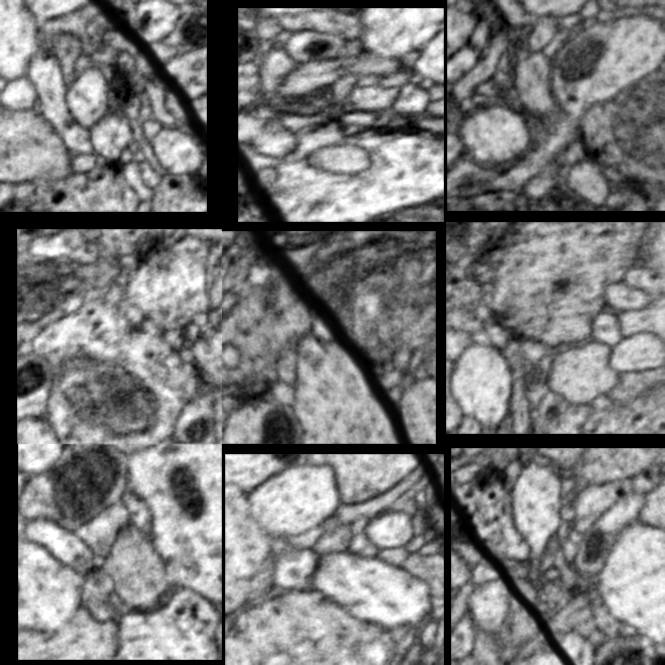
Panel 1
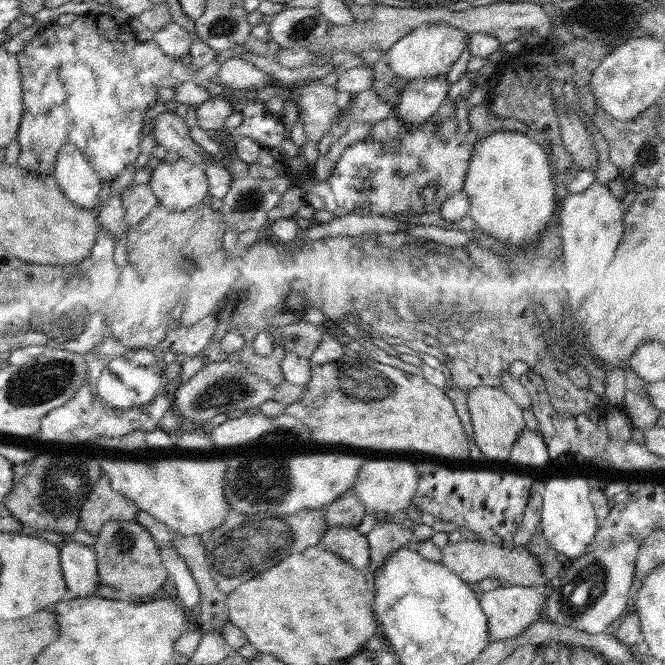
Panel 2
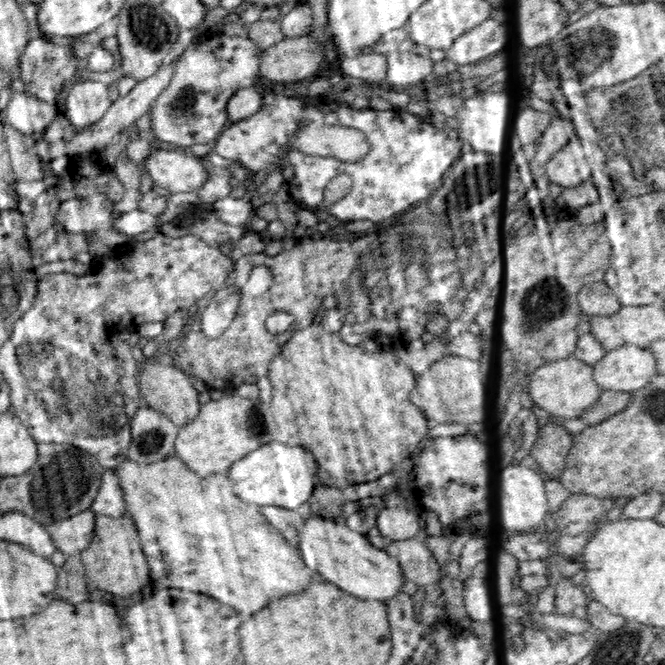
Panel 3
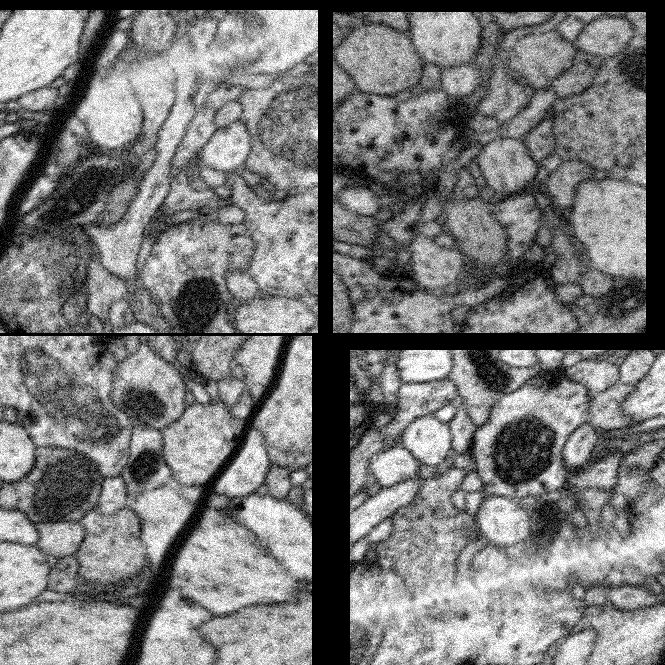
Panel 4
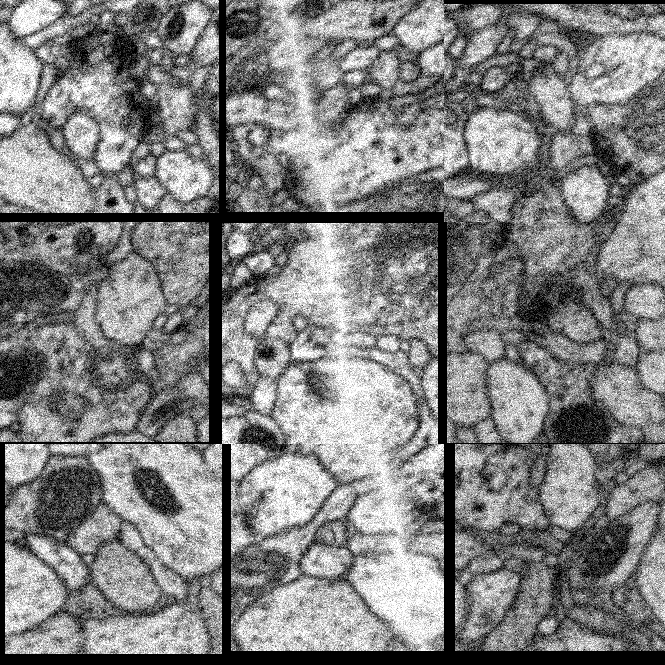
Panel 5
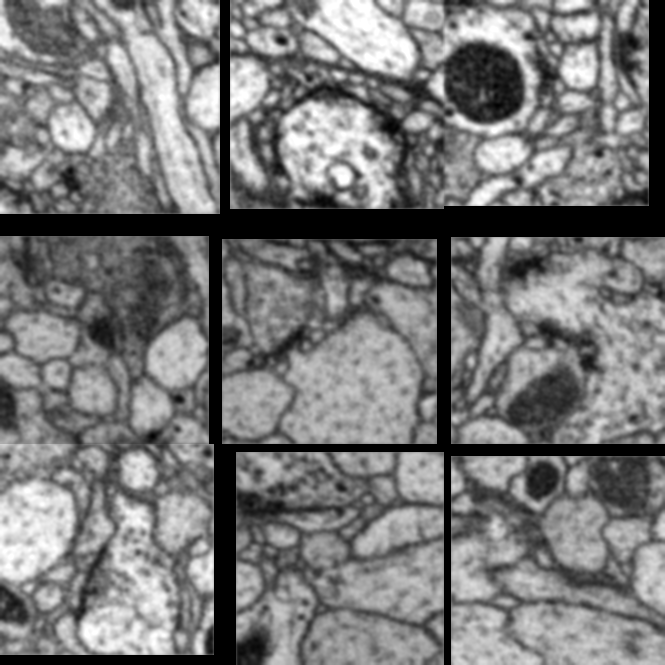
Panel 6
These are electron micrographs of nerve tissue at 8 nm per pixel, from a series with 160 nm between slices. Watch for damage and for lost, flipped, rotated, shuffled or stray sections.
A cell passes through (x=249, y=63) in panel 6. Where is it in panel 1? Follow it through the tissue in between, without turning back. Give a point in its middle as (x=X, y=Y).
(x=496, y=134)

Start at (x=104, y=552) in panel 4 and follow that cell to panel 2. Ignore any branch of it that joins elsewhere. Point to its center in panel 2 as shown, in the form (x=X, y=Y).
(x=125, y=556)

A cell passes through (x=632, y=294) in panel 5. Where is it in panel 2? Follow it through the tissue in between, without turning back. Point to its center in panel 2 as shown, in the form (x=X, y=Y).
(x=654, y=362)

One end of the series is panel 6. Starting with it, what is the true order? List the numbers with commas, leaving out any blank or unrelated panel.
6, 4, 3, 1, 5, 2

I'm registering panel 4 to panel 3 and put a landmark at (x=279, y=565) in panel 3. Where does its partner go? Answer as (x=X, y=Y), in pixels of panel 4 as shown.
(x=241, y=563)

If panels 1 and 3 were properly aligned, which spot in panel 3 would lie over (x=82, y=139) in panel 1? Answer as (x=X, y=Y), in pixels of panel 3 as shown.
(x=81, y=158)

